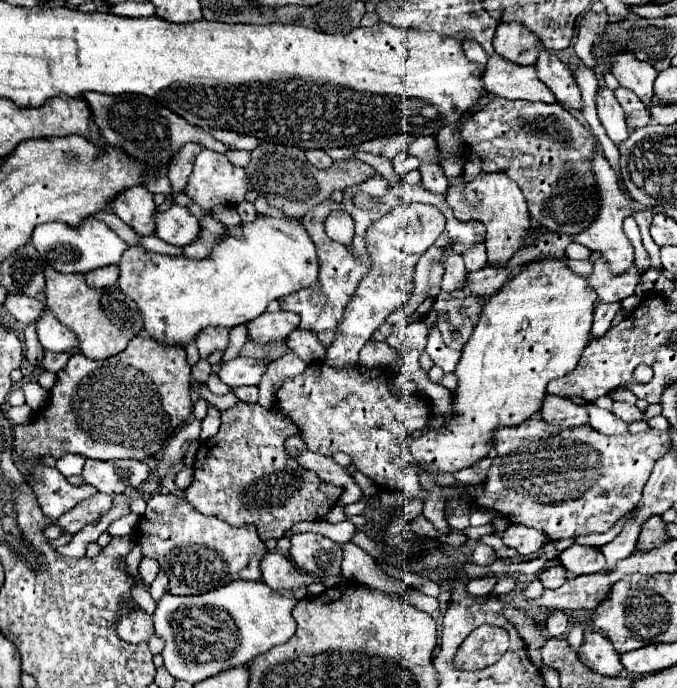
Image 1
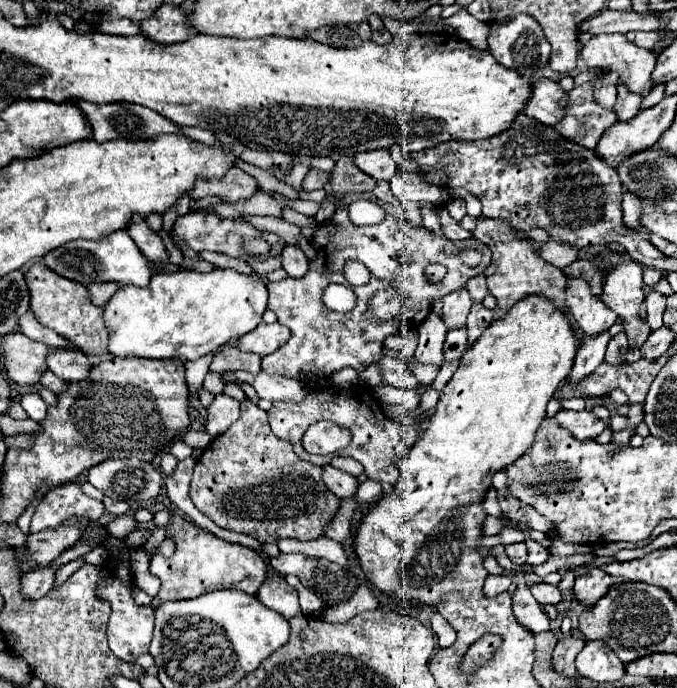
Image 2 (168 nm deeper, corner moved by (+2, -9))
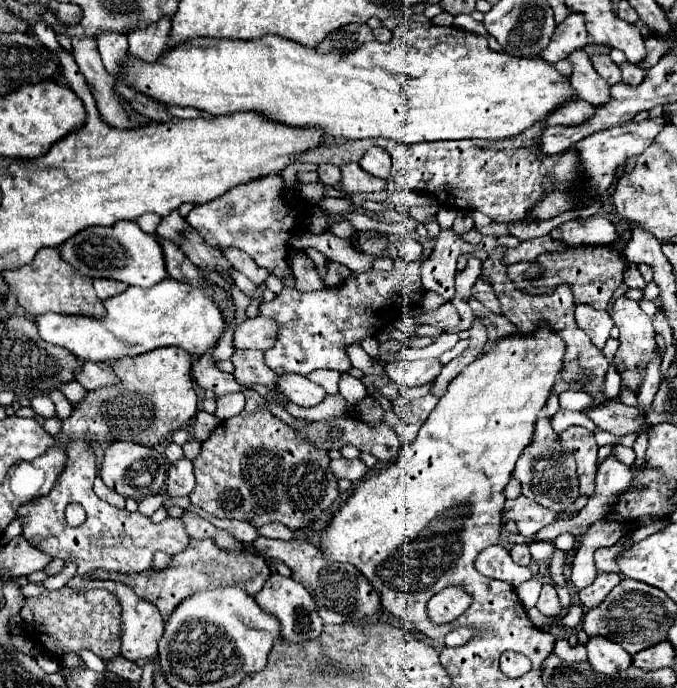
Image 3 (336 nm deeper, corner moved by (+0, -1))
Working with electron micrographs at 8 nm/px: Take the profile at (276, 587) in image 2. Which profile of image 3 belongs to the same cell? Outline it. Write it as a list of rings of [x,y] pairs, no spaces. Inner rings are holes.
[[[274,572],[266,580],[264,588],[254,596],[254,600],[258,602],[258,606],[264,612],[268,612],[268,614],[272,614],[272,616],[278,618],[282,640],[292,642],[292,644],[304,644],[304,642],[310,642],[312,638],[320,636],[320,630],[324,626],[322,618],[318,616],[316,602],[312,598],[312,594],[300,582],[296,582],[292,578],[284,578],[278,572]]]

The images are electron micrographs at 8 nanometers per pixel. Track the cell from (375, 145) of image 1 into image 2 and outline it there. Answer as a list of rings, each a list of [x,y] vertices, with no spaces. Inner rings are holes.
[[[372,150],[372,152],[360,152],[354,156],[354,162],[370,174],[374,180],[390,180],[396,174],[394,158],[388,150]]]

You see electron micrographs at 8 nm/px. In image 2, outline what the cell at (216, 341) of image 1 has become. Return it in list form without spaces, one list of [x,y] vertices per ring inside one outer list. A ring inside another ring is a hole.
[[[224,346],[222,350],[214,352],[214,360],[210,364],[210,370],[214,372],[226,372],[226,370],[248,370],[256,374],[260,370],[260,356],[242,352],[236,346]]]

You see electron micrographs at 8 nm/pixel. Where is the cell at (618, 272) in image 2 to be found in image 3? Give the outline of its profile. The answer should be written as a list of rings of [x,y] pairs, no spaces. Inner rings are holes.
[[[618,298],[614,302],[614,312],[612,312],[612,320],[620,330],[620,346],[616,350],[614,356],[614,368],[618,370],[620,378],[622,378],[622,390],[630,390],[634,394],[640,392],[640,386],[644,382],[644,368],[648,366],[648,362],[654,358],[656,352],[656,330],[652,326],[652,320],[640,310],[638,302],[630,300],[630,298]]]

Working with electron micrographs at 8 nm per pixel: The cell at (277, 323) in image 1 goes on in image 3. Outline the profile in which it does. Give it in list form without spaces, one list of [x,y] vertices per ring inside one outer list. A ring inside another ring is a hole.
[[[246,318],[234,330],[234,348],[250,348],[250,350],[268,350],[276,342],[276,322],[270,318]]]

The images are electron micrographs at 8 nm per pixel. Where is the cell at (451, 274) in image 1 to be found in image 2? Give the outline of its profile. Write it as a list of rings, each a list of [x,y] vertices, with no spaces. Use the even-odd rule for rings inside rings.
[[[466,288],[454,290],[444,296],[444,308],[442,308],[442,318],[448,328],[458,328],[466,324],[466,316],[470,312],[472,298]]]

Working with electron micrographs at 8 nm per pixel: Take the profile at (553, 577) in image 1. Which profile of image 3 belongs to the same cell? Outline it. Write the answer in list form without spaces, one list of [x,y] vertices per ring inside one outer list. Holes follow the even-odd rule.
[[[544,584],[536,608],[544,616],[548,616],[548,618],[558,618],[562,614],[562,606],[560,606],[560,600],[558,600],[558,594],[556,594],[554,584]]]

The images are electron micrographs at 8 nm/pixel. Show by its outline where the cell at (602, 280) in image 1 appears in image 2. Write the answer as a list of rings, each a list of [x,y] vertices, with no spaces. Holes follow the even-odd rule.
[[[568,278],[566,306],[576,324],[584,330],[584,334],[590,336],[608,330],[616,320],[614,310],[610,310],[598,296],[592,294],[592,286],[584,278]]]

